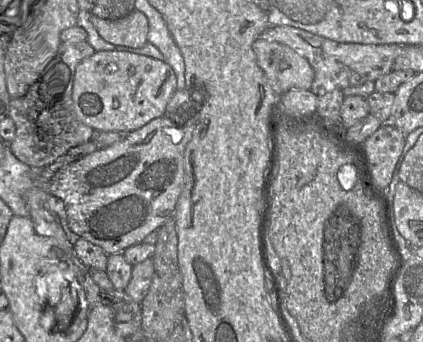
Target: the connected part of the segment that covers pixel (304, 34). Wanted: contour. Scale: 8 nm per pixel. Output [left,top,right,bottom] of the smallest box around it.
[259,26,405,97]

